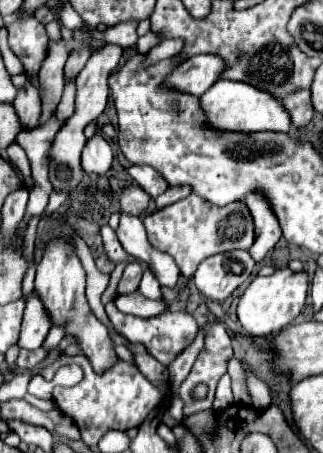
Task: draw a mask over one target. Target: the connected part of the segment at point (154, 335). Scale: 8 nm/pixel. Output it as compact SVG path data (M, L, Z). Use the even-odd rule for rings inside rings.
M107 303L105 307L113 327L125 335L131 343L141 343L147 347L147 351L163 365L171 363L175 359L175 355L179 355L197 335L197 323L195 319L185 313L185 311L179 311L179 313L173 313L173 311L167 311L167 313L161 313L157 317L149 317L149 319L143 319L143 317L135 317L135 315L125 315L121 313L113 303Z

